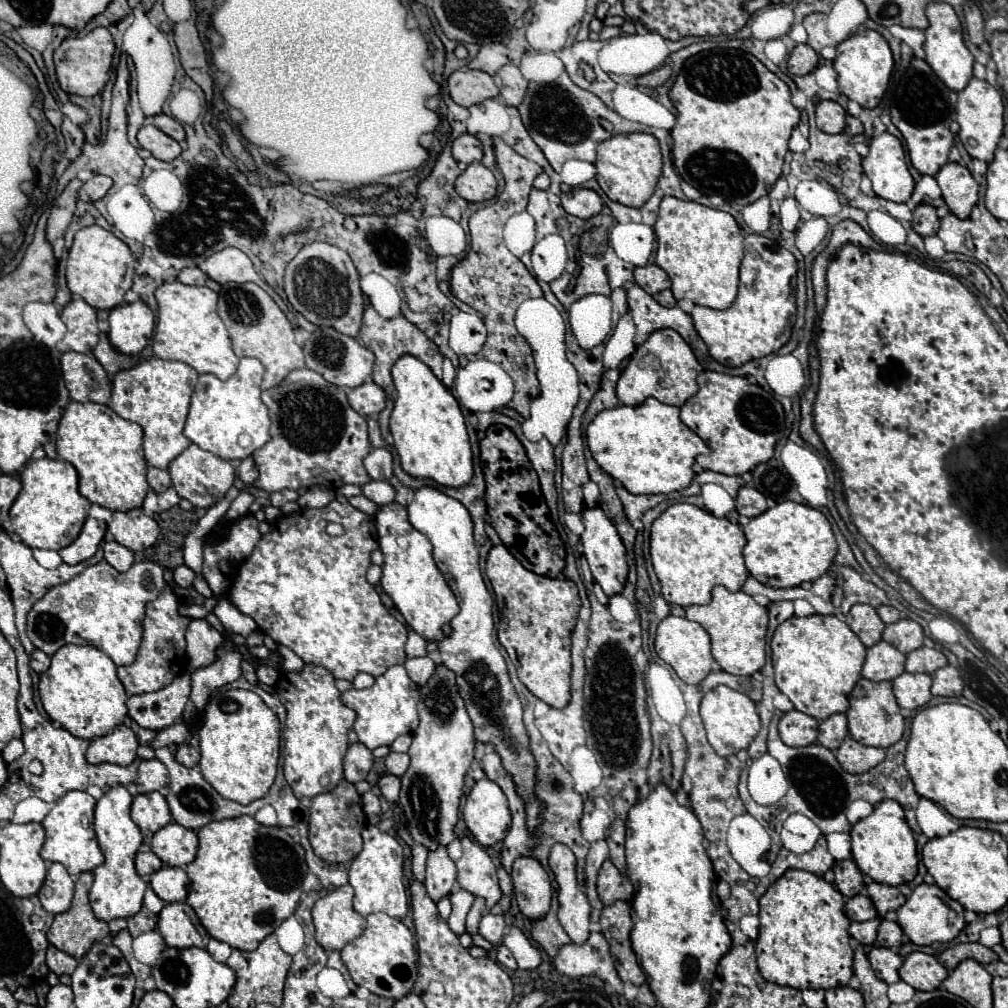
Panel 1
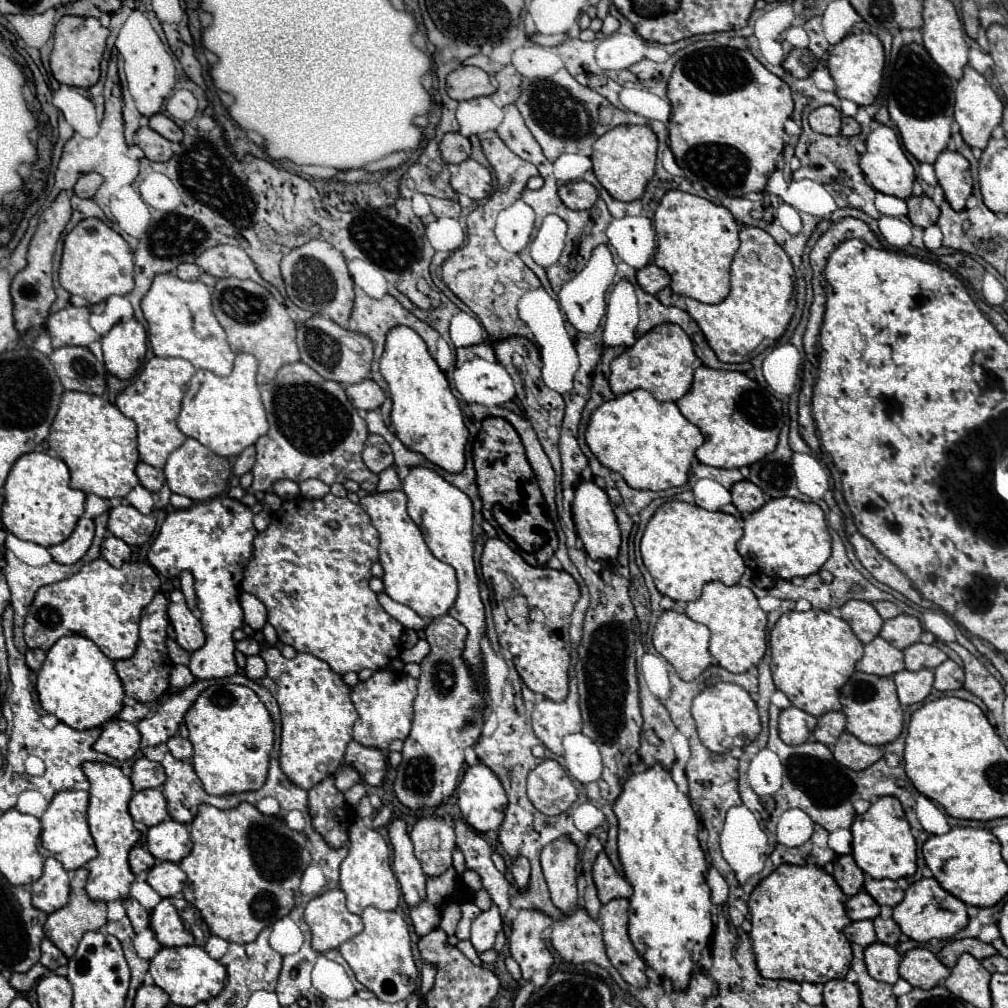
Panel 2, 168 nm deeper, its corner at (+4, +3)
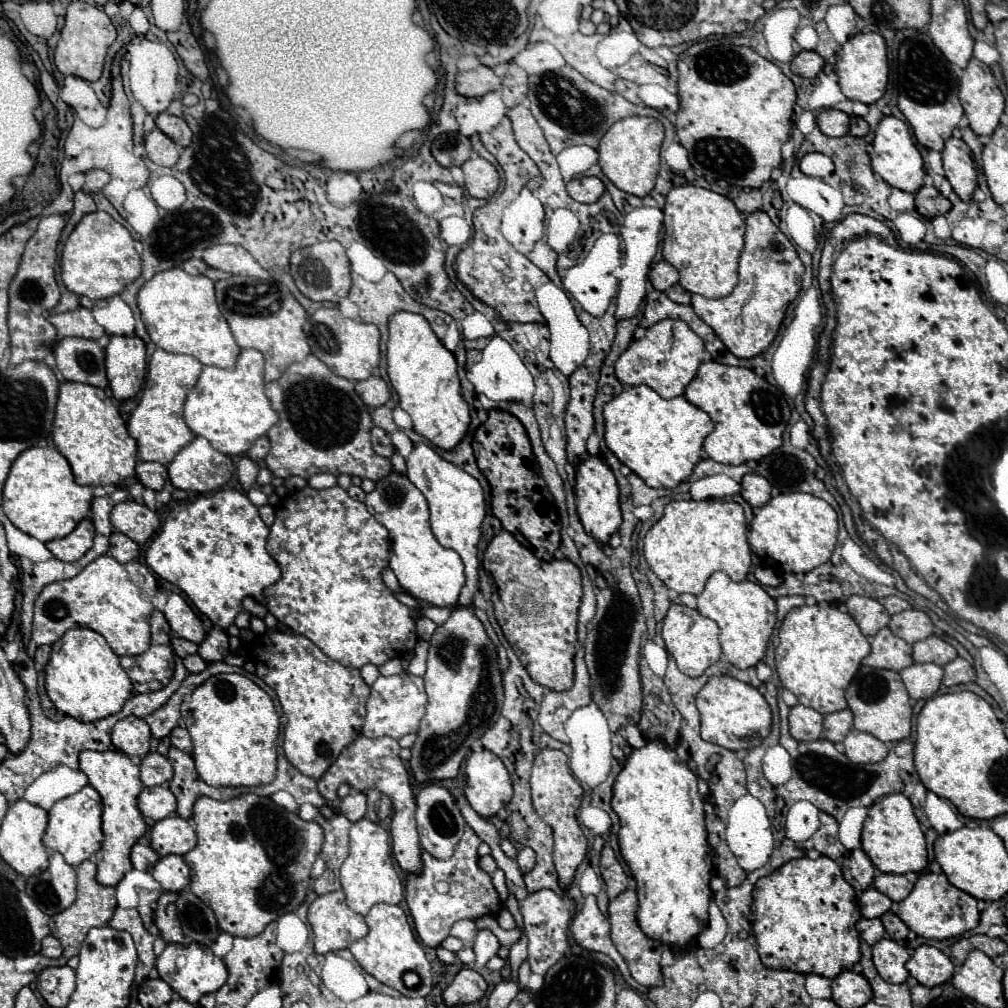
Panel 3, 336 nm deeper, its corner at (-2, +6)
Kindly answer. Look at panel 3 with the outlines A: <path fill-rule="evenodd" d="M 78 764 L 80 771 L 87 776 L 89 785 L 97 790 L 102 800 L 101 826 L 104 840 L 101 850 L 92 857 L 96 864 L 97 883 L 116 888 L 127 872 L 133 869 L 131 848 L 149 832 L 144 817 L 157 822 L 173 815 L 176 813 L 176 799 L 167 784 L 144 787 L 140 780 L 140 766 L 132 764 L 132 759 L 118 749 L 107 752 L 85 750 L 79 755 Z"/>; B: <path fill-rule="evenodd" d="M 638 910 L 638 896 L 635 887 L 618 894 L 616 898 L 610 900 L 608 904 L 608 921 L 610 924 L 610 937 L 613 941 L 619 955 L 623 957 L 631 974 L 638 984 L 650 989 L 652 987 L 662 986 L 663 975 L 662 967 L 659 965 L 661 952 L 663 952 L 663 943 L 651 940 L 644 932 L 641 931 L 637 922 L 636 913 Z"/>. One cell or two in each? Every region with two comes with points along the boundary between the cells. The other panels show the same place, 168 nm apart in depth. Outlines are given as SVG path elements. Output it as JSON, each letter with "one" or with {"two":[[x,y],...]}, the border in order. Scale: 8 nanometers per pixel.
{"A":{"two":[[143,786],[137,796],[137,807],[144,816]]},"B":"one"}

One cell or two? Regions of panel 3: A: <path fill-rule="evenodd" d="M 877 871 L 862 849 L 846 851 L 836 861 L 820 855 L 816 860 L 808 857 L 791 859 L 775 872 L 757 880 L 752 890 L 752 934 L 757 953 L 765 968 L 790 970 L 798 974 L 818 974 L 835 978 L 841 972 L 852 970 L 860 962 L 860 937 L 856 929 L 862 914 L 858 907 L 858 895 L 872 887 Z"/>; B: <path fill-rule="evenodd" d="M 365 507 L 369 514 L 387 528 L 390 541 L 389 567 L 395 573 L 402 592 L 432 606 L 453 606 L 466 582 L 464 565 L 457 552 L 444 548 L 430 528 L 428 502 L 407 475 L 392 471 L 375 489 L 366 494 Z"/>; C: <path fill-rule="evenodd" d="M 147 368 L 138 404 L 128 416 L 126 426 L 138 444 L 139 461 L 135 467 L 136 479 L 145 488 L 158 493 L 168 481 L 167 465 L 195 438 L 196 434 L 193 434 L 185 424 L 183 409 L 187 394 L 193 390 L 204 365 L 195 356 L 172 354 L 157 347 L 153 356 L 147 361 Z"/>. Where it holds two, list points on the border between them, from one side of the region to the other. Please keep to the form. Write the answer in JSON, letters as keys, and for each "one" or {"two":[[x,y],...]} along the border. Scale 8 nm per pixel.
{"A":{"two":[[837,861],[842,877],[859,893]]},"B":"one","C":{"two":[[139,460],[158,461],[165,467]]}}

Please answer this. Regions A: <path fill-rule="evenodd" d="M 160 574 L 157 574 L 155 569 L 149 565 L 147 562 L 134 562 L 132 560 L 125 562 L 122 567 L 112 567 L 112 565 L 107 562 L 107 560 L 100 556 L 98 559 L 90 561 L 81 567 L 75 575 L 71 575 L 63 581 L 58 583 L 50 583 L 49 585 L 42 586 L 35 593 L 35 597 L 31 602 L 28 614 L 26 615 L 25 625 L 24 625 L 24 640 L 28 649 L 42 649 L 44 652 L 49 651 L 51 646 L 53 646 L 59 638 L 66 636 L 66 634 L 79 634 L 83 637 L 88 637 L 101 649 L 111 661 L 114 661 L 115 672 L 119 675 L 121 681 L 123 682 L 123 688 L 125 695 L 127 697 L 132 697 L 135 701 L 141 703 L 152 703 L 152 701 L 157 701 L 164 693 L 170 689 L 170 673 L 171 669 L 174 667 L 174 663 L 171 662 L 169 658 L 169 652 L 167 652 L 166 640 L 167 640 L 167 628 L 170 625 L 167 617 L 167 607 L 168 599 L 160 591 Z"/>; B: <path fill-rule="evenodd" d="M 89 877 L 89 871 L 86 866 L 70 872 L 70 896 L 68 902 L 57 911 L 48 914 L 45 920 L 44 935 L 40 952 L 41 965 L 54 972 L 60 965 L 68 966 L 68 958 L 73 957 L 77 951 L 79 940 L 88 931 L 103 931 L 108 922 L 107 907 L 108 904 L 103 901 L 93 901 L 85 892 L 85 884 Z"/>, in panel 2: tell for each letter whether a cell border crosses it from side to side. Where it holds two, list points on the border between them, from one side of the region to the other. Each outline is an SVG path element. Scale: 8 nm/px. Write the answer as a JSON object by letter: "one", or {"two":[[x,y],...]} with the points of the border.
{"A":{"two":[[160,591],[142,609],[138,625],[139,638],[133,654],[114,662]]},"B":{"two":[[45,938],[48,938],[67,958]]}}

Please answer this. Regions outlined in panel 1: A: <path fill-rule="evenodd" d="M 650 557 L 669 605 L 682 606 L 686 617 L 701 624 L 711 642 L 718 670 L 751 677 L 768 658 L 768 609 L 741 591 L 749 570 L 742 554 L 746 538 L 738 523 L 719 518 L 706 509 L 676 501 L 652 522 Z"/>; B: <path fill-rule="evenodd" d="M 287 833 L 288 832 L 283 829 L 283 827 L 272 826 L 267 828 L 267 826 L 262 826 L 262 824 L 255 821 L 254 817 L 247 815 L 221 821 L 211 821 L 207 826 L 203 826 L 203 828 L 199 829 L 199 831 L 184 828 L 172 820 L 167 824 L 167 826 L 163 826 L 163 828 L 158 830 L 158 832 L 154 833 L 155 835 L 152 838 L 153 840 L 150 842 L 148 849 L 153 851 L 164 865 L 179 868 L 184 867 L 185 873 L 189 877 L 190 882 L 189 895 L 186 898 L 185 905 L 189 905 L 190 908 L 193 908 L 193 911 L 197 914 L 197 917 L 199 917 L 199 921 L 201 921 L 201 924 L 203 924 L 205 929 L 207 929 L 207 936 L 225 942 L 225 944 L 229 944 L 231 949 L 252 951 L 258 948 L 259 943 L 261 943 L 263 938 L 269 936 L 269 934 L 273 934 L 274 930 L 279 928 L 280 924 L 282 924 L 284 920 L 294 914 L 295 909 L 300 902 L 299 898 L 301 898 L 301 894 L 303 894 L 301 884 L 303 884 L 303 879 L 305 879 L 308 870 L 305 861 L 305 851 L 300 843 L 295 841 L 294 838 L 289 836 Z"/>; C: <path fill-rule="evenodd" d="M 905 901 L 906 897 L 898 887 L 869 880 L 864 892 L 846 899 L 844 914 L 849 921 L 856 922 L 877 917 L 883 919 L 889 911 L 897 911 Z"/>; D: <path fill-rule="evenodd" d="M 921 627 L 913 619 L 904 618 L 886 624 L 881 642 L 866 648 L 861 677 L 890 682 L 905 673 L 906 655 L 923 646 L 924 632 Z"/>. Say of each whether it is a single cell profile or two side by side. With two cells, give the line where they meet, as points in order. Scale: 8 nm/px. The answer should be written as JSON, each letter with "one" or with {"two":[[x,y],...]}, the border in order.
{"A":{"two":[[740,590],[730,591],[718,584],[711,591],[708,603],[688,605],[685,608]]},"B":{"two":[[196,831],[196,855],[184,867]]},"C":{"two":[[864,891],[872,901],[878,916]]},"D":{"two":[[882,638],[884,641],[894,645],[905,655]]}}

